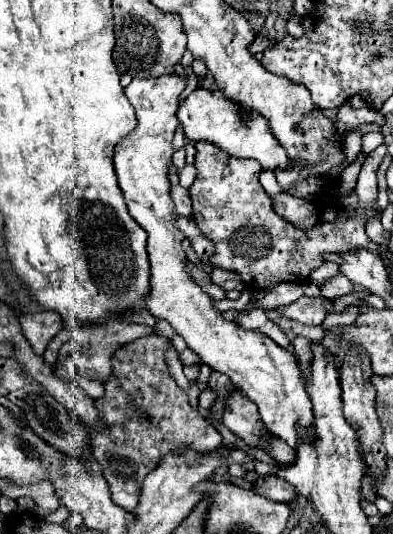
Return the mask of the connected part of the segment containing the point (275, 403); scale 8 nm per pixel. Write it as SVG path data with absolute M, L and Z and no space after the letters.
M157 76L157 78L133 78L125 88L129 102L135 108L137 126L127 138L119 140L115 146L115 172L119 186L125 194L125 204L129 214L139 222L139 226L149 234L149 266L151 266L151 286L147 294L147 308L155 318L167 320L173 330L185 338L187 346L199 354L199 358L213 370L227 374L239 392L257 404L261 420L271 430L273 436L285 440L291 448L297 448L299 436L295 432L295 420L301 422L305 430L311 426L311 400L305 392L305 382L293 352L279 348L271 338L261 332L251 332L239 328L235 322L221 318L211 304L207 292L203 292L191 276L185 272L185 252L181 240L185 238L181 230L175 228L175 204L169 196L167 170L171 164L173 148L171 140L179 126L175 116L179 106L179 94L185 90L187 82L177 76Z

